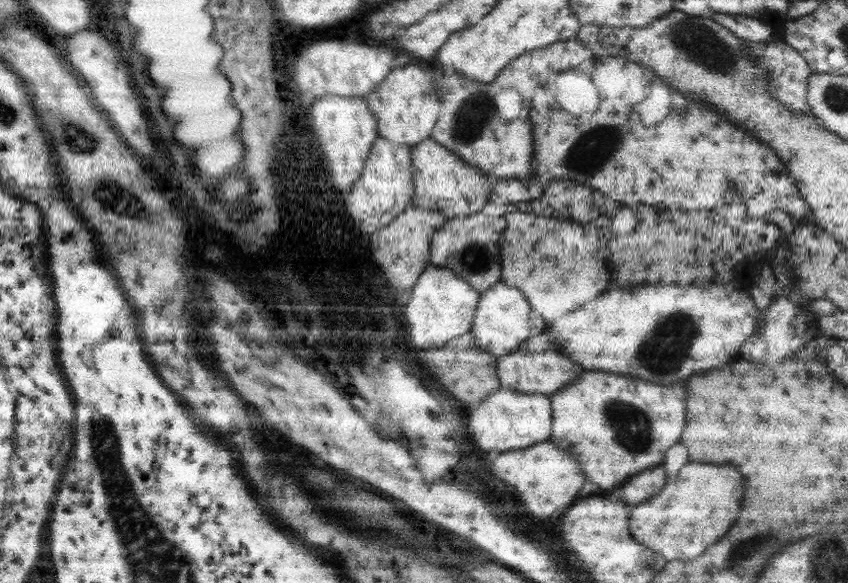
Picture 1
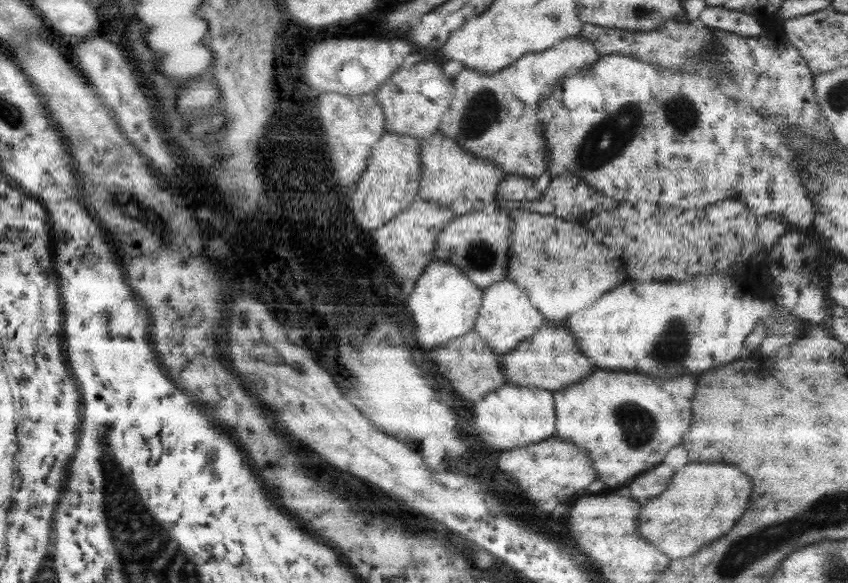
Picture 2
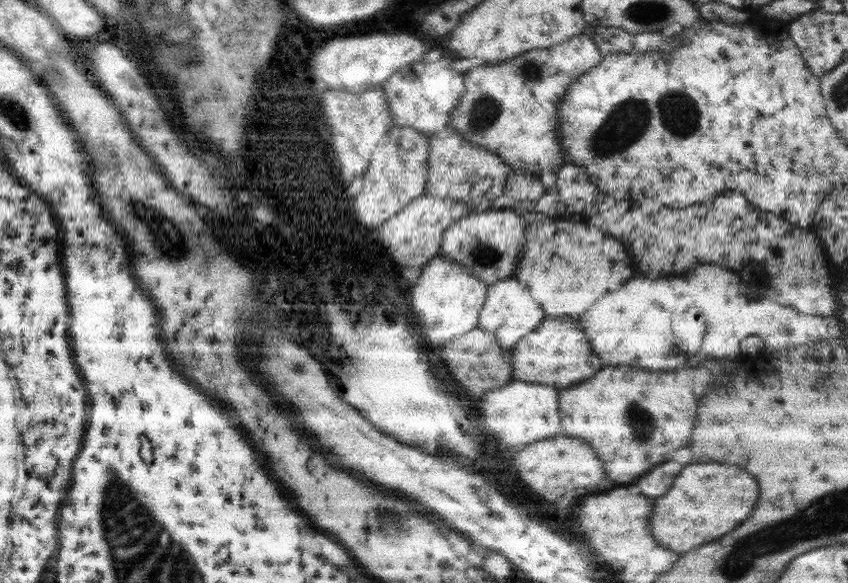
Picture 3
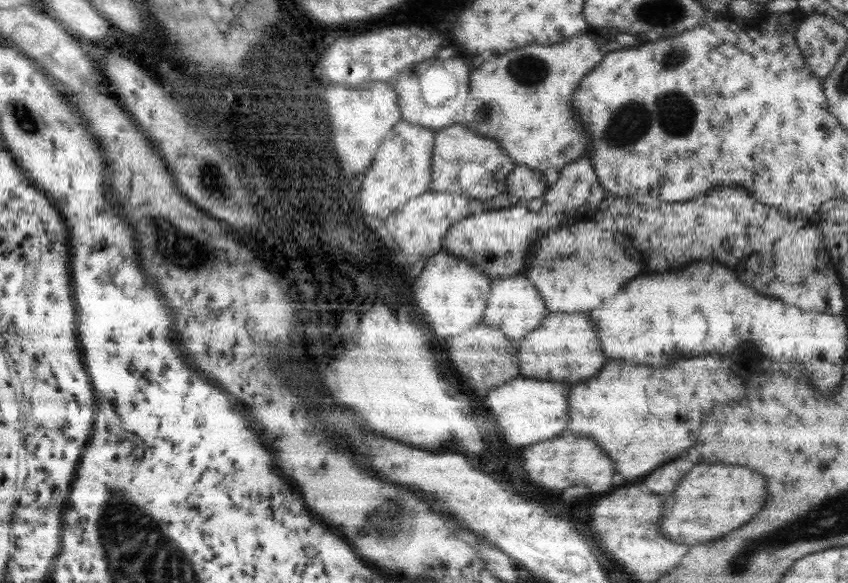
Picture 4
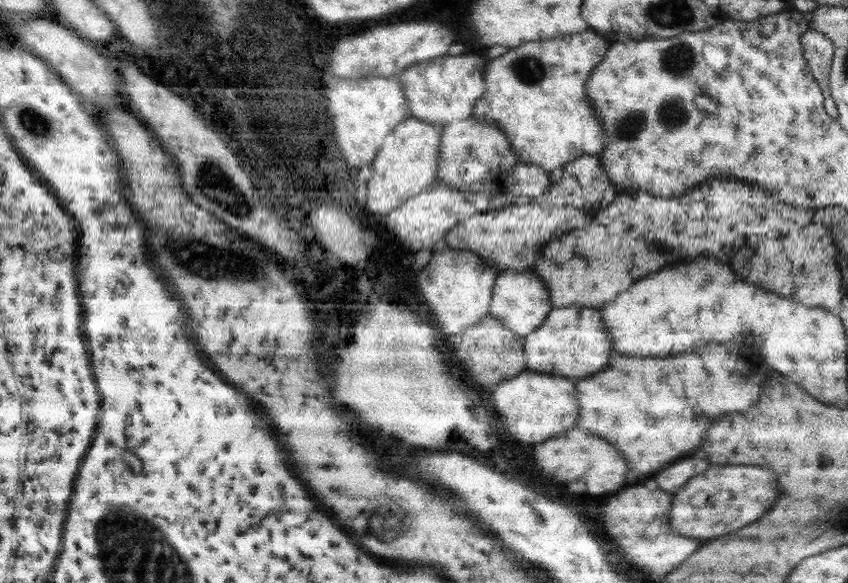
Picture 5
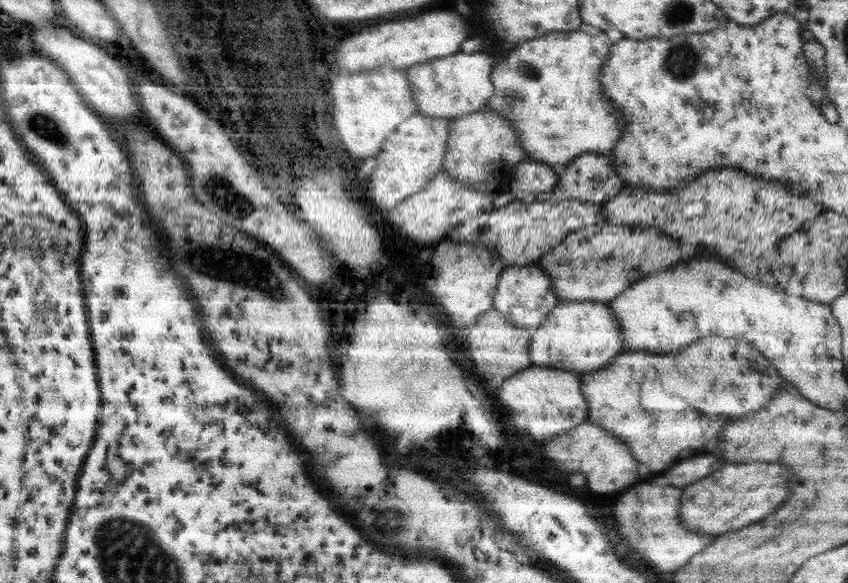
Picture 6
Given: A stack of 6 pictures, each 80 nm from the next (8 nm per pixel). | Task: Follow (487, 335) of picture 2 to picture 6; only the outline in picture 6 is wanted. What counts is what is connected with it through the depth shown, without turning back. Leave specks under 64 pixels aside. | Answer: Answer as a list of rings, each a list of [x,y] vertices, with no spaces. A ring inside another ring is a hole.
[[[537,262],[523,266],[504,266],[501,269],[493,295],[492,307],[500,312],[503,318],[507,318],[513,326],[528,331],[531,331],[531,328],[537,328],[547,313],[558,303],[551,279]]]

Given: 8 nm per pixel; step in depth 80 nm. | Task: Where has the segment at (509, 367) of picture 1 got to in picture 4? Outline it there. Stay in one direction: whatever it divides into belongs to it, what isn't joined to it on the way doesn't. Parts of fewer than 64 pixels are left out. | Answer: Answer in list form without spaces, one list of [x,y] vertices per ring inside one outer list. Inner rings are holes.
[[[561,311],[548,312],[539,323],[539,328],[531,330],[519,344],[519,366],[521,366],[523,376],[537,380],[552,380],[567,384],[567,386],[573,386],[593,376],[603,366],[606,359],[601,351],[599,339],[591,328],[591,323],[581,312],[573,312],[573,314]]]

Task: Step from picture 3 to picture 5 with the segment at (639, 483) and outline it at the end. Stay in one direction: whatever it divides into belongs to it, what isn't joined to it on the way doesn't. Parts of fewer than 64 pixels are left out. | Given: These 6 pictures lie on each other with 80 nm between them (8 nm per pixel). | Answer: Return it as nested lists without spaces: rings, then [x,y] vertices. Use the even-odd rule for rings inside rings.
[[[683,458],[671,463],[671,466],[662,468],[657,474],[653,474],[651,478],[655,478],[657,488],[673,494],[677,488],[681,488],[692,476],[707,470],[707,467],[707,462],[703,458],[701,460],[693,458],[693,462],[691,462],[691,458]]]

